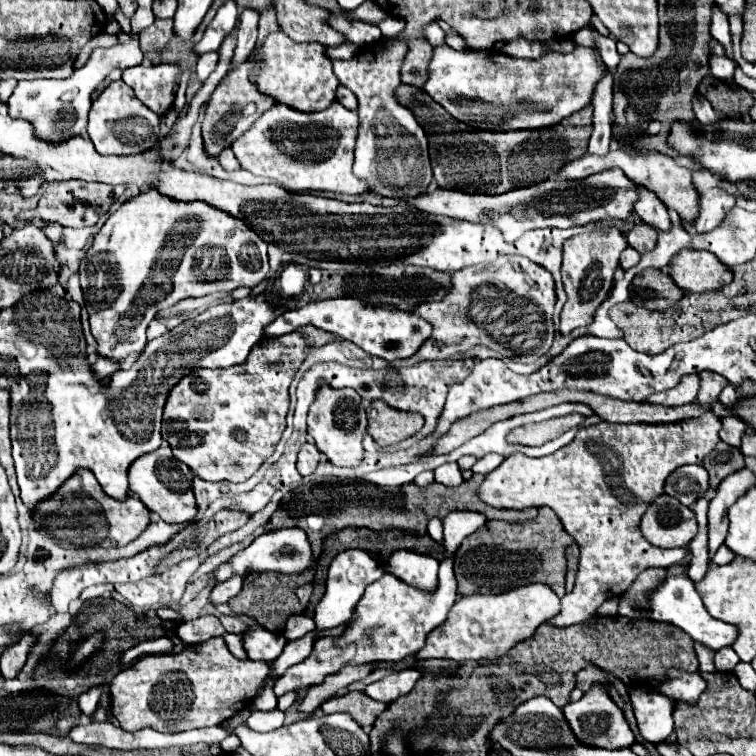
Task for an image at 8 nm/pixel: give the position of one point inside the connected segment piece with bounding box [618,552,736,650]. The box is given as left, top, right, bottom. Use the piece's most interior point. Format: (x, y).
(675, 601)

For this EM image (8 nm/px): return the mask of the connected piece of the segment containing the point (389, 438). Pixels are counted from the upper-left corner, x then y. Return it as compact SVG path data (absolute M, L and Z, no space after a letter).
M380 400L372 404L372 412L368 416L368 434L382 448L414 436L422 426L424 418L420 414L404 414Z

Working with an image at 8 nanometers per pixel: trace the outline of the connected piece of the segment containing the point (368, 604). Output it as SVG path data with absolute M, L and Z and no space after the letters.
M450 512L442 522L444 560L440 562L438 590L434 594L426 594L404 584L392 574L384 574L378 582L366 588L366 594L360 598L352 620L346 624L340 636L320 636L314 644L312 654L304 662L290 666L290 670L286 670L286 674L276 680L276 696L322 684L326 676L340 672L348 664L358 666L380 660L398 662L410 654L416 654L424 646L426 636L446 620L450 608L458 600L456 578L452 570L454 550L460 547L464 538L486 524L486 516L480 512Z

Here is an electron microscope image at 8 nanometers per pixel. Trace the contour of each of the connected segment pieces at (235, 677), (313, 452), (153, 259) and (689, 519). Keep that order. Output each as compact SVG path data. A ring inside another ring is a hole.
M210 638L206 642L190 644L182 652L168 654L148 654L142 656L132 668L122 670L110 682L110 706L114 718L120 722L120 728L126 732L136 732L142 728L154 728L158 732L186 732L204 726L216 726L234 716L234 710L242 710L256 696L258 686L266 680L270 672L268 662L240 660L236 658L224 638Z
M306 442L306 444L302 446L302 450L298 452L298 462L296 462L298 472L300 472L302 476L310 476L310 474L316 470L318 462L320 462L320 452L318 452L318 448L316 448L312 442Z
M154 188L140 192L106 220L80 264L80 284L86 300L86 310L90 314L91 333L98 344L98 356L116 362L124 362L128 356L140 354L144 350L146 328L158 310L174 306L184 298L196 298L210 292L230 292L240 286L254 288L266 276L266 242L242 220L214 210L204 202L178 202L166 198ZM242 246L246 246L246 266L242 266Z
M662 494L648 506L640 530L644 538L658 548L684 548L698 534L698 522L688 506Z

